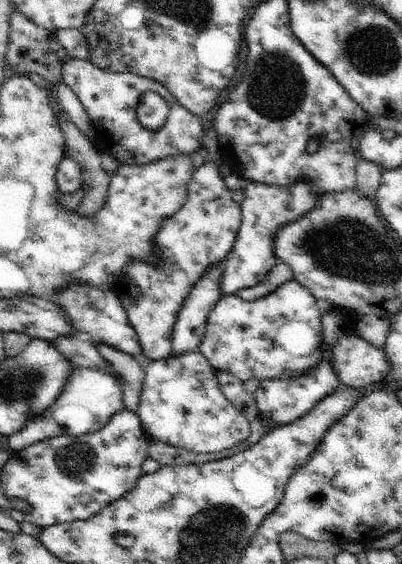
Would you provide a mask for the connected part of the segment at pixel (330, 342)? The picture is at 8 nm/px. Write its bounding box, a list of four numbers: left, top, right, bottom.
[322,307,358,348]

